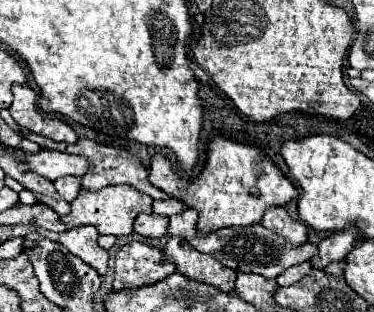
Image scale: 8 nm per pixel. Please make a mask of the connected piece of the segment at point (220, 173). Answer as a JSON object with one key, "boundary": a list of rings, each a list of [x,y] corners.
{"boundary":[[[214,136],[210,140],[208,162],[198,178],[182,180],[178,174],[174,174],[170,162],[158,154],[152,158],[150,182],[168,196],[182,200],[186,208],[198,210],[196,236],[208,236],[210,232],[230,226],[258,224],[266,208],[286,206],[294,196],[298,196],[296,188],[258,148],[238,144],[222,136]]]}

